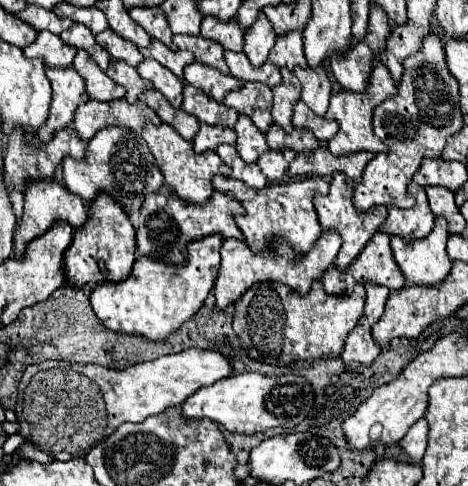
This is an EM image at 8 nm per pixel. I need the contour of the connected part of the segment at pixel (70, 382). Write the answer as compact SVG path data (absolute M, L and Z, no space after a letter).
M198 347L148 363L136 363L122 371L70 361L42 361L26 367L20 379L16 417L20 433L28 441L38 447L60 447L60 459L76 459L84 457L86 451L112 435L122 423L140 423L170 405L182 405L200 387L212 385L232 373L226 355Z

